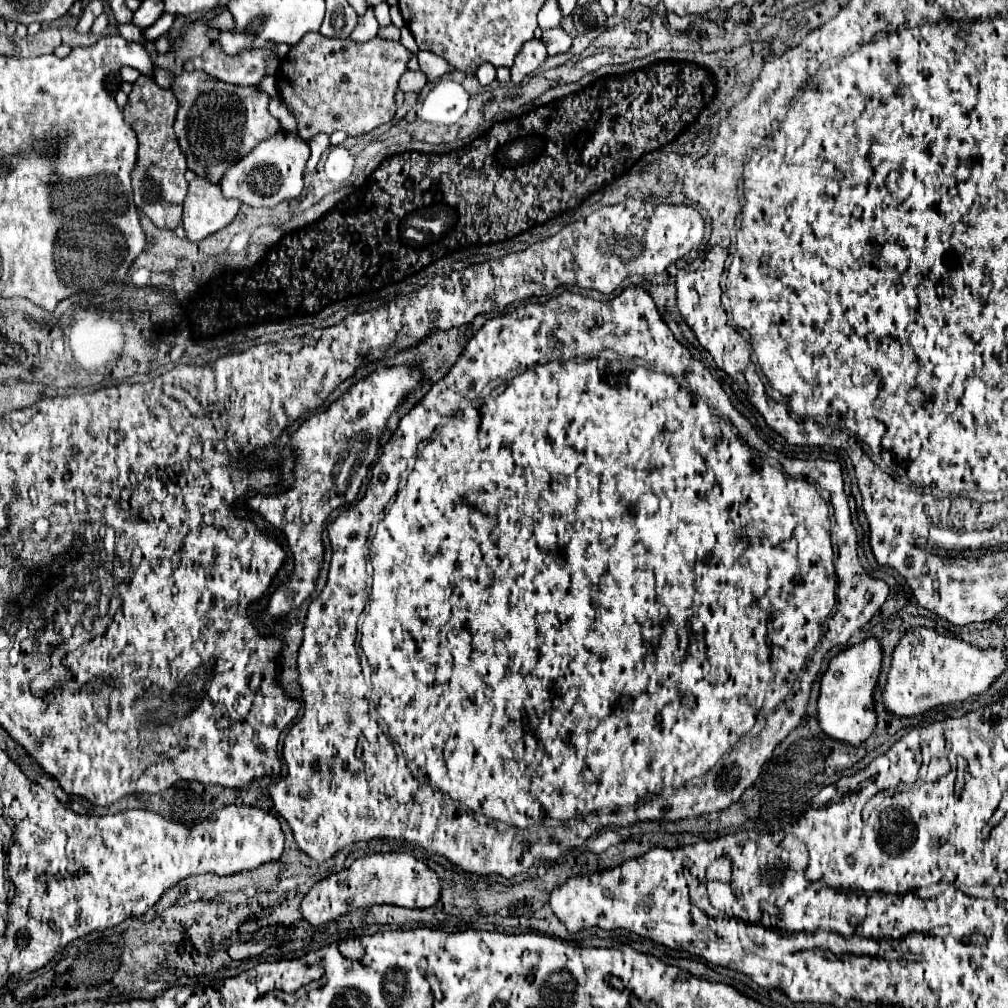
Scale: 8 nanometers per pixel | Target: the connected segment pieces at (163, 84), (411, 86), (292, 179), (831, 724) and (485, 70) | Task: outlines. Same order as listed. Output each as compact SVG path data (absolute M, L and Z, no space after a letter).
M160 67L154 69L154 81L163 89L170 89L171 83L174 80L173 74Z
M407 71L399 81L399 89L403 93L419 93L425 87L425 83L427 79L421 71Z
M281 131L279 137L263 141L255 151L243 157L243 161L227 169L219 185L223 185L221 189L225 197L235 197L249 207L277 207L283 201L299 197L303 189L303 169L307 159L309 147L305 141L301 137L293 137L287 131Z
M875 637L865 639L863 643L857 643L831 659L829 669L821 679L821 695L817 705L819 723L829 737L839 739L843 743L859 745L875 731L877 711L873 693L879 685L881 663L883 663L883 647Z
M483 63L477 69L477 79L481 85L491 85L495 81L495 67L491 63Z

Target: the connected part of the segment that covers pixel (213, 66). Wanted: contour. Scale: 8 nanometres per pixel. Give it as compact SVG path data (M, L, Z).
M267 41L257 49L243 49L237 55L227 55L221 45L211 45L203 57L203 69L227 83L257 85L265 77L275 77L281 57L275 53L277 43Z

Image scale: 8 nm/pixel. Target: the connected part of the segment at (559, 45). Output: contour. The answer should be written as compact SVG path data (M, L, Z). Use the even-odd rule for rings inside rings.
M547 29L543 31L543 43L547 47L547 53L553 57L553 55L559 55L559 53L567 53L569 47L571 47L571 37L561 29Z

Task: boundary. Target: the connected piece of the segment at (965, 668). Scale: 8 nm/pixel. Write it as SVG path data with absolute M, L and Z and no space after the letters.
M915 629L907 633L893 651L893 665L883 693L883 703L889 713L907 717L925 713L937 705L965 701L971 695L983 693L1007 667L1003 649L979 649L955 637L937 635L931 629Z

